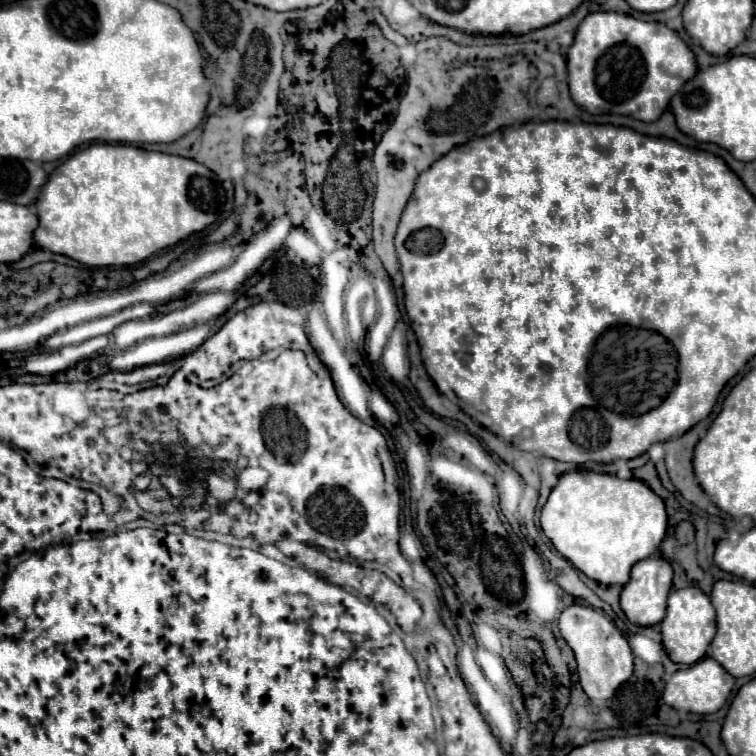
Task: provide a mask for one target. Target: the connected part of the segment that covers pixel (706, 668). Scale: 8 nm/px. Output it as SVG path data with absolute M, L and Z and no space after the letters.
M706 656L700 662L674 672L672 678L666 682L662 698L668 706L676 710L686 710L692 714L712 714L712 712L718 712L726 704L732 688L734 688L732 674L728 674L714 658Z

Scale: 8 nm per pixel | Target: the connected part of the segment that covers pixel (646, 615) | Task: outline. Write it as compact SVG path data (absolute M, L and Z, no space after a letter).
M650 556L644 562L636 562L632 568L632 578L624 586L624 592L620 594L620 606L624 596L624 614L630 622L638 626L654 626L658 624L666 614L666 600L672 590L672 566L662 556Z

